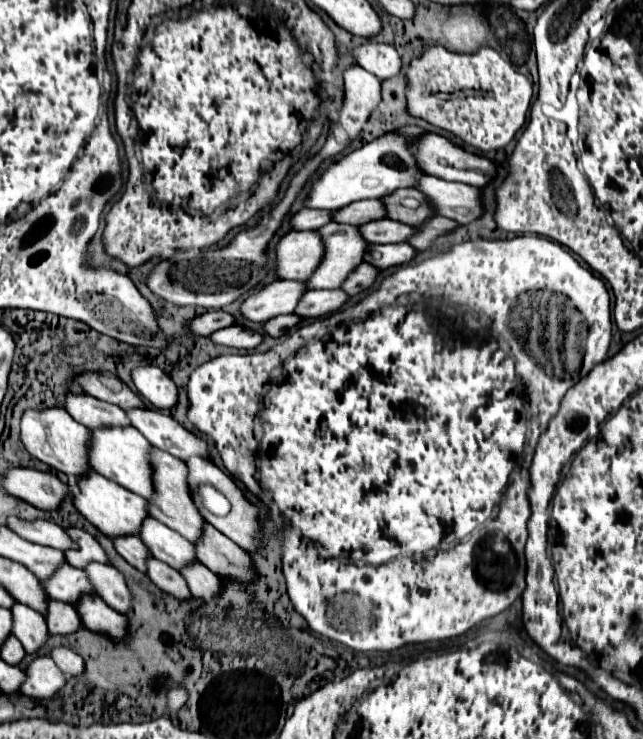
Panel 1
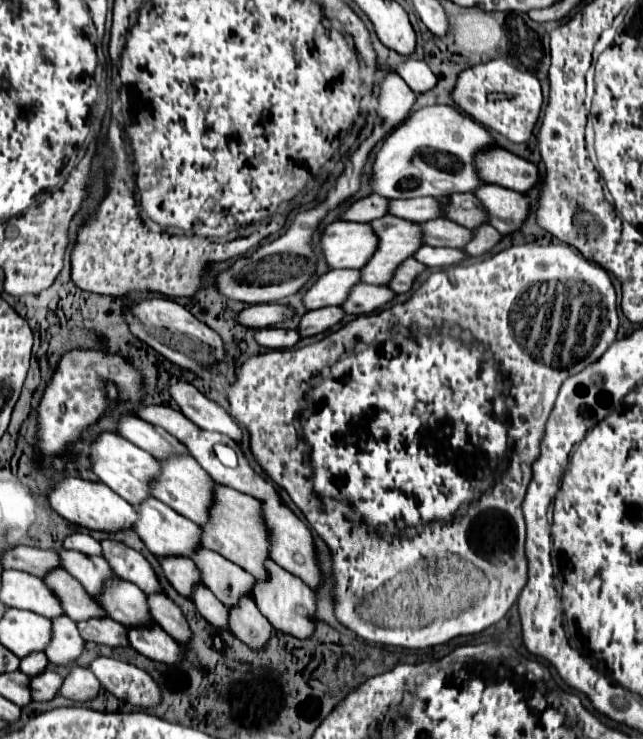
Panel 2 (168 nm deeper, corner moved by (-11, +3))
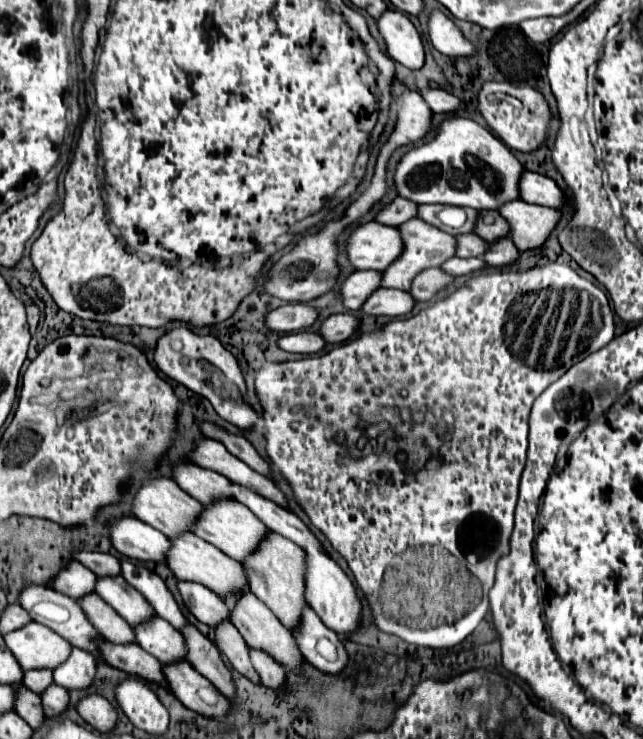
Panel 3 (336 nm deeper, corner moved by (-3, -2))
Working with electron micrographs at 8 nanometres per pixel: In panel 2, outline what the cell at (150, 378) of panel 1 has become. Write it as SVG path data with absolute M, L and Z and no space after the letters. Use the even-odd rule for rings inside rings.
M185 381L173 383L173 385L169 385L169 393L179 403L183 415L187 419L191 419L195 425L199 425L201 429L207 429L207 431L223 433L237 443L241 441L243 431L235 423L235 419L221 405L217 405L215 401L209 401L205 395L201 395L191 383L185 383Z

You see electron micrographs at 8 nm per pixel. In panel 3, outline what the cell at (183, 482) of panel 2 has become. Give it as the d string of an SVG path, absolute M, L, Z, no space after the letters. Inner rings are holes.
M217 498L211 504L203 504L203 510L197 514L197 518L191 526L193 534L197 534L199 538L217 546L221 552L225 552L227 556L231 556L235 560L243 560L259 544L265 530L267 530L267 526L259 518L255 518L247 506L243 506L231 498Z

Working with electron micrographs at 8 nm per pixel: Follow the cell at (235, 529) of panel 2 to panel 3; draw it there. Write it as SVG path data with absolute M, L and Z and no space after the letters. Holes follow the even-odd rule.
M267 530L259 546L243 560L243 568L251 592L255 592L255 596L269 606L281 624L297 628L301 608L307 604L303 600L303 550L289 538Z

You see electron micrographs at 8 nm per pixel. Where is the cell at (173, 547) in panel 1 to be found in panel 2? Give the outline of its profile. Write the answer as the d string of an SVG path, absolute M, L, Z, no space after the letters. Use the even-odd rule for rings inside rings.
M199 547L191 559L203 573L205 585L227 607L237 607L241 597L251 597L255 577L237 567L235 563L227 561L219 553L209 551L207 547Z

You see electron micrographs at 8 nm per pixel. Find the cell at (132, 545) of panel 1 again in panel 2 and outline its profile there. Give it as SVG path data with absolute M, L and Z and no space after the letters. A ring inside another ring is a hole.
M167 557L167 559L159 559L159 561L161 561L161 567L163 567L169 583L177 589L177 593L191 599L191 587L195 587L195 583L203 583L203 579L199 579L199 571L195 571L195 565L191 563L191 559L189 557Z

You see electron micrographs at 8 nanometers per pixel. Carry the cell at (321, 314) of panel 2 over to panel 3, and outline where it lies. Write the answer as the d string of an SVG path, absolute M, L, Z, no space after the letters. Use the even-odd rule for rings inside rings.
M347 312L345 314L333 314L321 322L319 336L329 344L337 344L337 342L347 340L355 332L357 326L359 326L359 320L353 314L347 314Z

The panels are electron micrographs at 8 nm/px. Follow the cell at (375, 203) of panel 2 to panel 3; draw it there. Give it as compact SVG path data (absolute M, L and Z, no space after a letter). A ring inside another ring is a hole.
M395 198L391 204L387 204L385 208L381 208L375 214L375 222L385 224L385 226L399 226L403 224L403 220L411 220L417 214L417 206L411 204L409 200L403 198Z

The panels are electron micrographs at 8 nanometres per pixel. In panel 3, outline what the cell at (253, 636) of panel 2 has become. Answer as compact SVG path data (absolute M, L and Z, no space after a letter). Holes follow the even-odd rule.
M249 646L249 656L251 656L251 664L255 668L255 672L261 676L261 682L269 688L279 688L283 686L285 680L285 668L265 650L259 652L259 648L251 648Z

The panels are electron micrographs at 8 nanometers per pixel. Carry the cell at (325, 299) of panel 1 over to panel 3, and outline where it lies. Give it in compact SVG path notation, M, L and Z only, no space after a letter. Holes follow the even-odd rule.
M377 288L361 306L363 314L371 316L405 316L411 312L415 300L407 296L405 290L389 290L389 288Z

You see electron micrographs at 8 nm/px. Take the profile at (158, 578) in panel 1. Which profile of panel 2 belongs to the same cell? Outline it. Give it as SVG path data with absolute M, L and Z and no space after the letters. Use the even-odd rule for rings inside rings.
M197 587L195 589L193 603L195 603L195 607L199 609L199 613L203 615L203 619L207 623L211 623L213 627L231 631L229 629L229 611L227 611L227 607L207 587Z

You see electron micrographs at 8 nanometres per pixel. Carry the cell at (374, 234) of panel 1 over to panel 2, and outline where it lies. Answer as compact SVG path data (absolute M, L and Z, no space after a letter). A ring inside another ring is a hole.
M433 219L421 225L425 233L425 243L431 247L457 247L461 249L467 239L471 239L473 231L451 221L451 219Z

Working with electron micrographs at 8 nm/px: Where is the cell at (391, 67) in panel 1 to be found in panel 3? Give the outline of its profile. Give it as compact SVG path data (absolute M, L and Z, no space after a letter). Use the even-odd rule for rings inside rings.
M427 86L427 88L421 88L417 92L423 96L423 100L429 104L429 108L433 112L449 114L449 112L453 112L453 110L459 108L459 98L455 98L453 94L441 90L441 88L429 88Z

